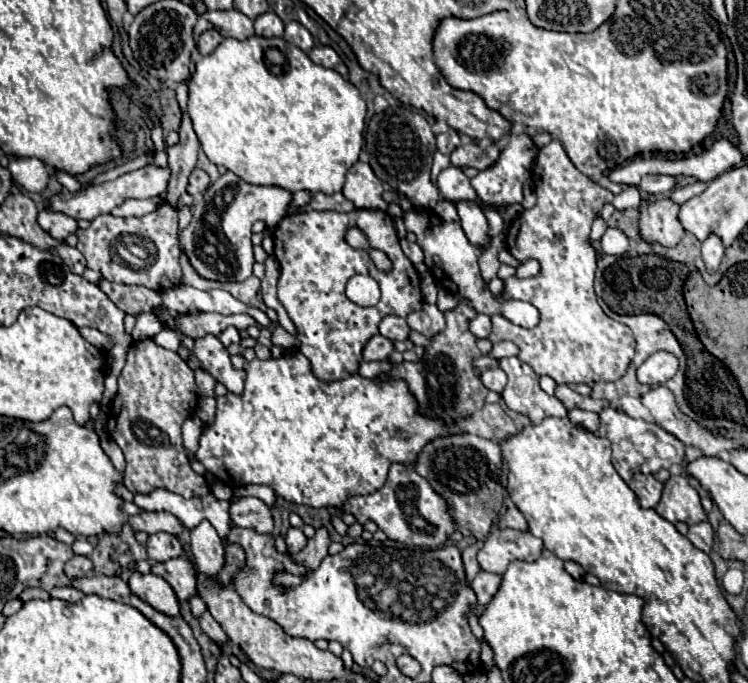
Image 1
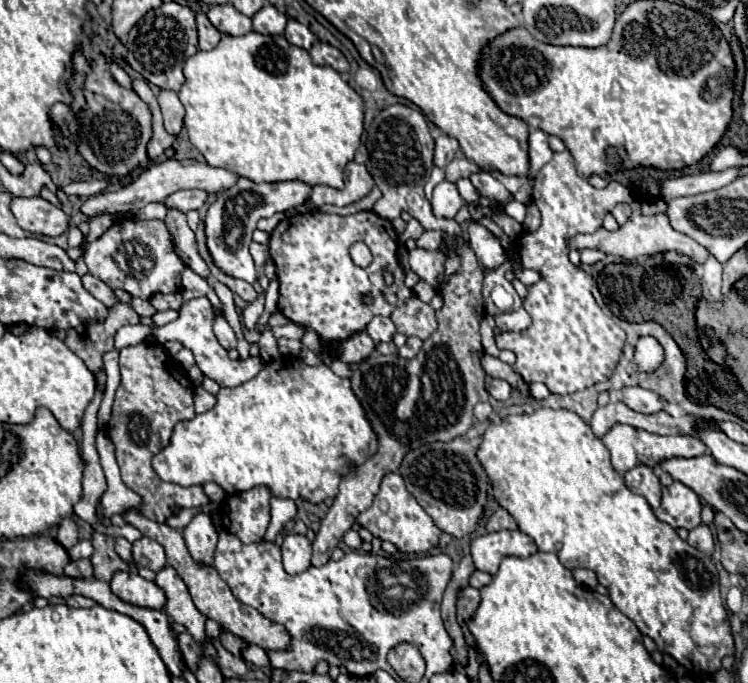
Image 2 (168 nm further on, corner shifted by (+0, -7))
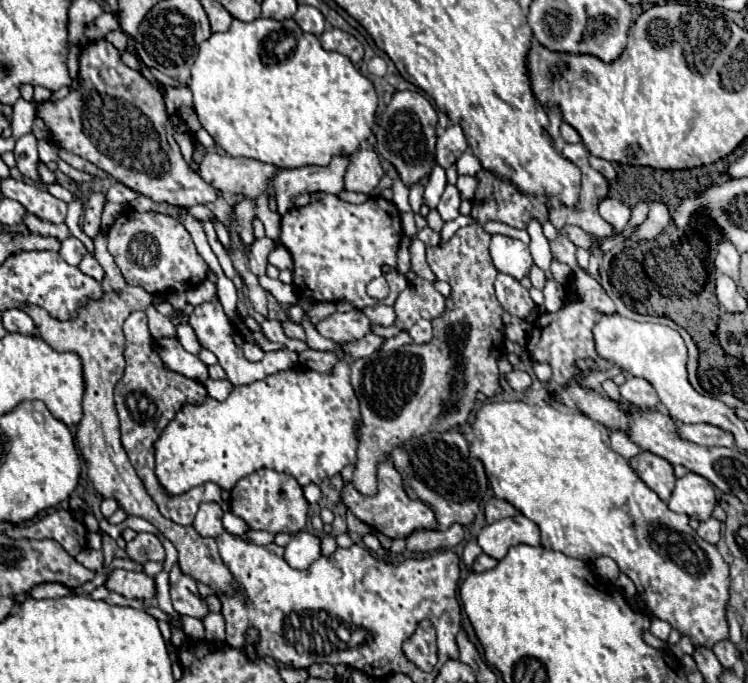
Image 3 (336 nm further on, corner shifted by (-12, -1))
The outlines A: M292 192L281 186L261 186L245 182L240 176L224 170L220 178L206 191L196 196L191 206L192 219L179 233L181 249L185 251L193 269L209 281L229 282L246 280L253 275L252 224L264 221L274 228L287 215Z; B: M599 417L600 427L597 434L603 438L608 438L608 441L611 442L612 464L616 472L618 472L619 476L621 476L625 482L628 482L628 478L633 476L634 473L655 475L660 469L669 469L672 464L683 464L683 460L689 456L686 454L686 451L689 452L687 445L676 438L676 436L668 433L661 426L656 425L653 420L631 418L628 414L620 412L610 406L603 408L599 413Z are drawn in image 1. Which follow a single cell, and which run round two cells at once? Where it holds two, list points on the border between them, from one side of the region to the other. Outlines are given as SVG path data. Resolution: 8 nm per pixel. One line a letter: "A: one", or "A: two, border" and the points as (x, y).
A: one
B: one

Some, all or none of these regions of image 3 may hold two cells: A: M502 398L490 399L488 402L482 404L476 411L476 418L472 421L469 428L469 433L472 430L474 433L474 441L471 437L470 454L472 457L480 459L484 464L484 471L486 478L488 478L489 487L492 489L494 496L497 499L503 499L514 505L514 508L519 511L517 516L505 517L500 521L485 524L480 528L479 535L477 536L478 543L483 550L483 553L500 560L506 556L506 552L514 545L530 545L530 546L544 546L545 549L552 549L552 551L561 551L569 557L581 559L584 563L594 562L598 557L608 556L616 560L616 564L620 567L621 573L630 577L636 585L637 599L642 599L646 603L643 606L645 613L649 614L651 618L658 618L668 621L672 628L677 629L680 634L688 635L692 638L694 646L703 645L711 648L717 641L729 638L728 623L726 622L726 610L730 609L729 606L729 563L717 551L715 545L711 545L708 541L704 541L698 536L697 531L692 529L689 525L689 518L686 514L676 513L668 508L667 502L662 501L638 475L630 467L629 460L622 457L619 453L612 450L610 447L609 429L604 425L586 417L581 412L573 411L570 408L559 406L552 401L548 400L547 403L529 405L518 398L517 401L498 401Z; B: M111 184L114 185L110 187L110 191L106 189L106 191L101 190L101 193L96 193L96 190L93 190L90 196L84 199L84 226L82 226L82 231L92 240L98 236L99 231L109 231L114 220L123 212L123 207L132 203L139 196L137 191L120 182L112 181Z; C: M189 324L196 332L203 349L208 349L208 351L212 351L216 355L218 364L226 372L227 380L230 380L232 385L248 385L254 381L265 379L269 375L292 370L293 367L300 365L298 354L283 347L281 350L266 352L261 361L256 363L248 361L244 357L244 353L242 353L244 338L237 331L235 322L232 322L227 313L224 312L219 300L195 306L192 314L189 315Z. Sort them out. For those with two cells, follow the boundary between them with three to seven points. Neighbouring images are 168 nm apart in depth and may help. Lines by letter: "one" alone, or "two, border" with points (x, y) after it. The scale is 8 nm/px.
A: two, border (519, 514), (522, 513), (527, 516), (538, 527), (541, 543)
B: two, border (105, 191), (105, 205), (100, 216), (101, 230)
C: one

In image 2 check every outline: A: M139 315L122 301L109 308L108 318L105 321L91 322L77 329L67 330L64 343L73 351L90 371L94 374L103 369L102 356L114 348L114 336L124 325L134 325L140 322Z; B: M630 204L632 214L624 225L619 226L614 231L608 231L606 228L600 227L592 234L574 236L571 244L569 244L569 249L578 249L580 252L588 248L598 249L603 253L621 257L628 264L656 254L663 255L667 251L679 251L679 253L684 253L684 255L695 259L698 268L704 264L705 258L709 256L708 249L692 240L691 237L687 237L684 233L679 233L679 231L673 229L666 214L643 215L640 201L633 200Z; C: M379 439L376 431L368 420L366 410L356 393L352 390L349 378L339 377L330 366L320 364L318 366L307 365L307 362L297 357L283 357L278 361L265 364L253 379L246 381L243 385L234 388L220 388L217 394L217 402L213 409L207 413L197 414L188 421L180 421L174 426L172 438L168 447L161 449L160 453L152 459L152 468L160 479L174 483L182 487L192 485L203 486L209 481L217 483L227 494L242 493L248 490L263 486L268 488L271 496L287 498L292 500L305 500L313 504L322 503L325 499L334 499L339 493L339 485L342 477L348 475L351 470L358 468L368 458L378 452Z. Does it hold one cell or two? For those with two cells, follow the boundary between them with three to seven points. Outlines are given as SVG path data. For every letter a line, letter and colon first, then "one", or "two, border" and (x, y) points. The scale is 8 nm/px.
A: one
B: one
C: one

